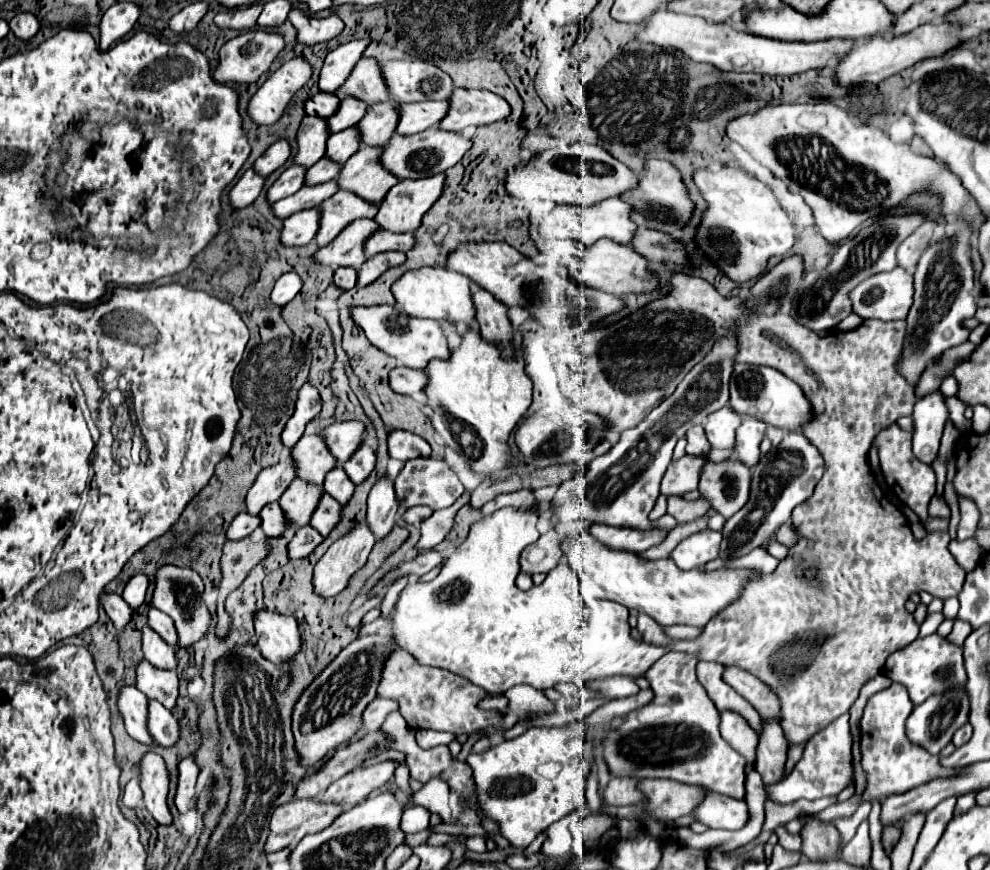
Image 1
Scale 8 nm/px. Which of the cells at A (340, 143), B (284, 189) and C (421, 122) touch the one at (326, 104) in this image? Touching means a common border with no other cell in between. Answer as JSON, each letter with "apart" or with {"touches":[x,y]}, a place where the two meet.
{"A":"apart","B":"apart","C":"apart"}

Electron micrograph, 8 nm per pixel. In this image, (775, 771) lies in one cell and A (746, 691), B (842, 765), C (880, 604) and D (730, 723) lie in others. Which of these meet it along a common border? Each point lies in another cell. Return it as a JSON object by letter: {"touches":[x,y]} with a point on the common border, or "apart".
{"A":{"touches":[769,717]},"B":{"touches":[775,782]},"C":{"touches":[783,732]},"D":{"touches":[754,746]}}

